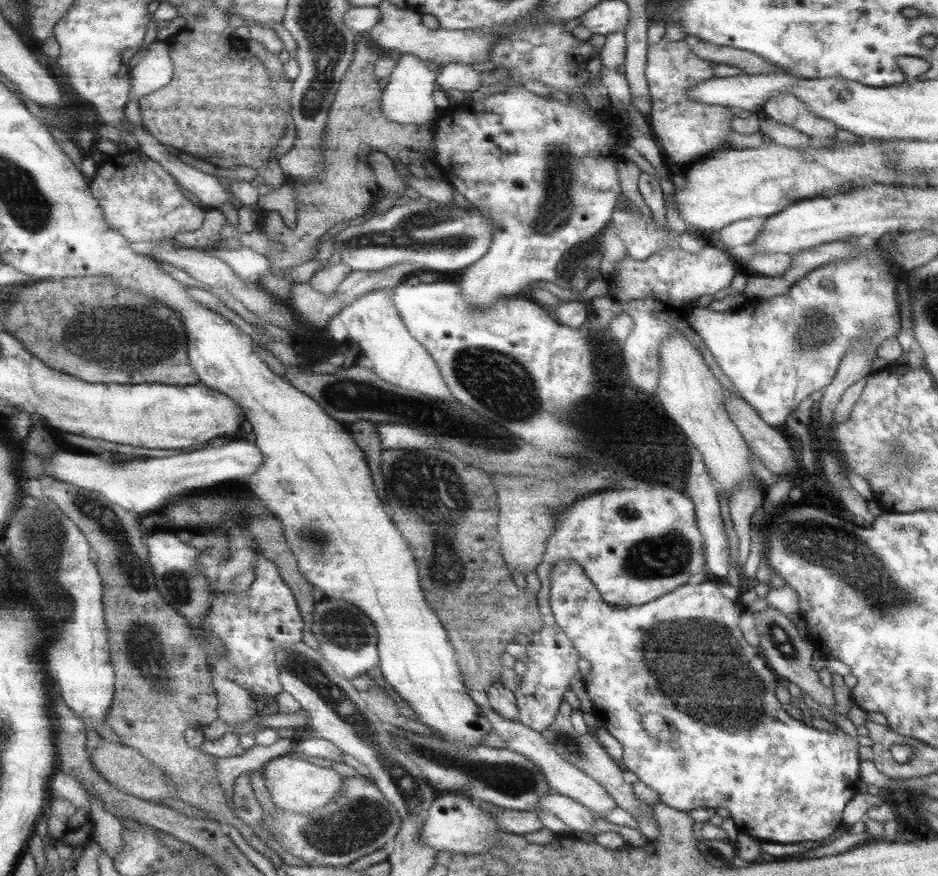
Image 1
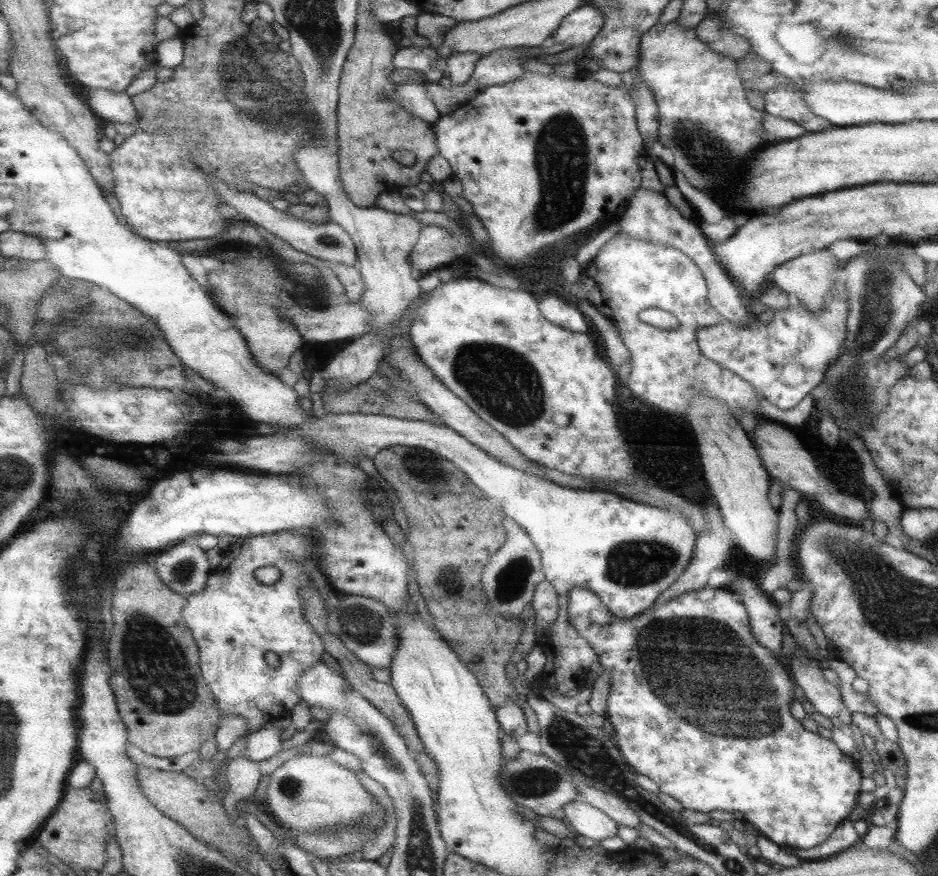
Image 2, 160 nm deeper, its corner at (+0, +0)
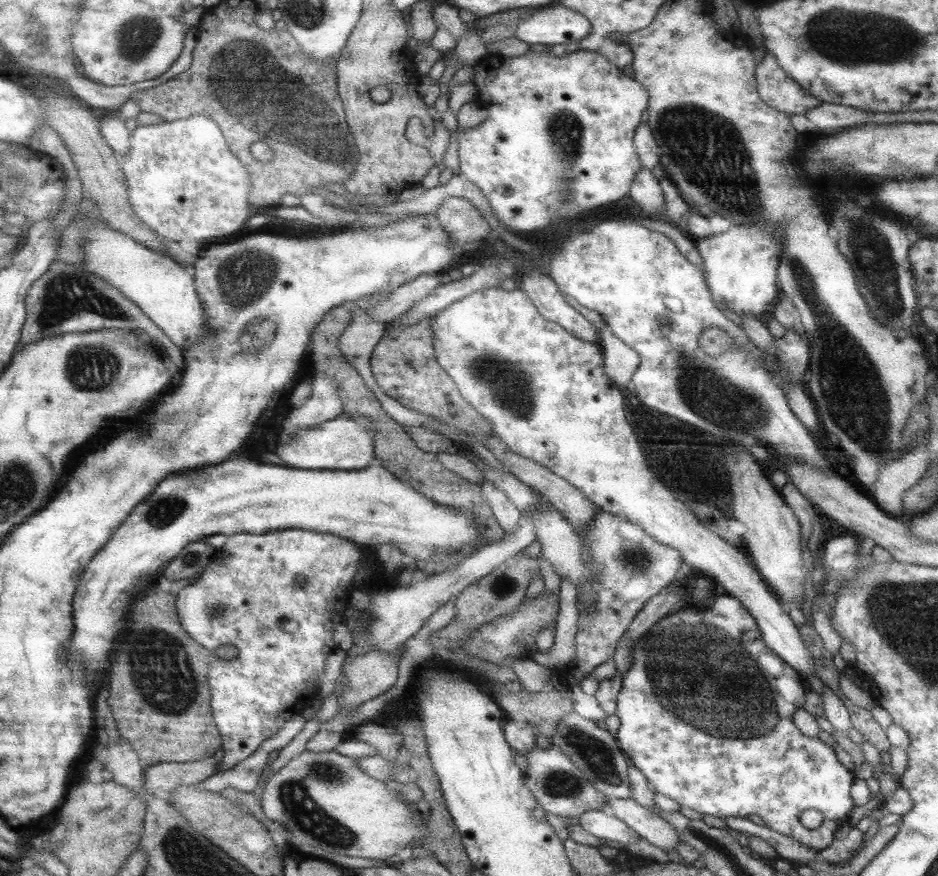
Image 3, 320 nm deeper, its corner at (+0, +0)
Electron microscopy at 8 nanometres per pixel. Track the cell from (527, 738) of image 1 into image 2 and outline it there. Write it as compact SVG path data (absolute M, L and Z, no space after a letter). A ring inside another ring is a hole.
M576 784L576 787L578 788L578 800L601 810L617 824L634 829L640 825L640 816L631 811L631 808L618 796L611 796L609 792L584 784Z

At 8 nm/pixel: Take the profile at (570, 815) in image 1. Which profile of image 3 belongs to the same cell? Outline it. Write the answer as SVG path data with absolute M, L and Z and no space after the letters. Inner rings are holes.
M589 810L578 816L581 828L603 840L631 844L640 836L622 820L608 811Z

